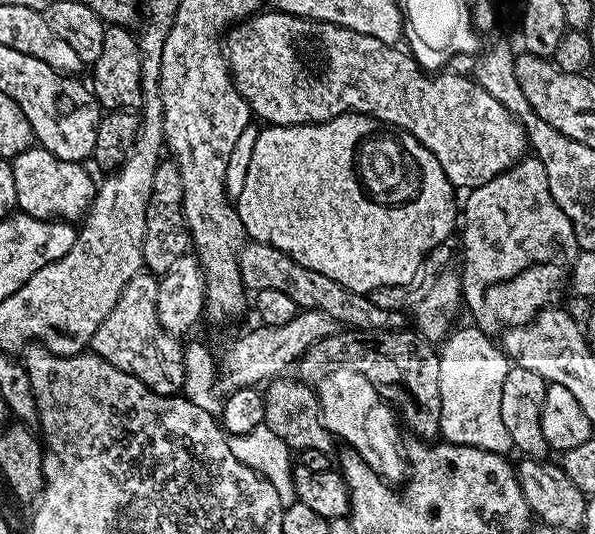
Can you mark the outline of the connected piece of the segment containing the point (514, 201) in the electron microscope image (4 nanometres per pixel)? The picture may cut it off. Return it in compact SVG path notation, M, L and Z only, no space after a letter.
M534 157L521 159L508 171L486 181L486 185L471 188L467 195L468 200L462 203L464 271L459 272L463 306L472 310L475 326L487 333L503 332L506 324L527 324L545 305L553 302L551 299L563 287L565 290L566 271L556 267L556 263L576 262L578 248L570 217L558 209L550 193L550 181L546 181L546 169Z

